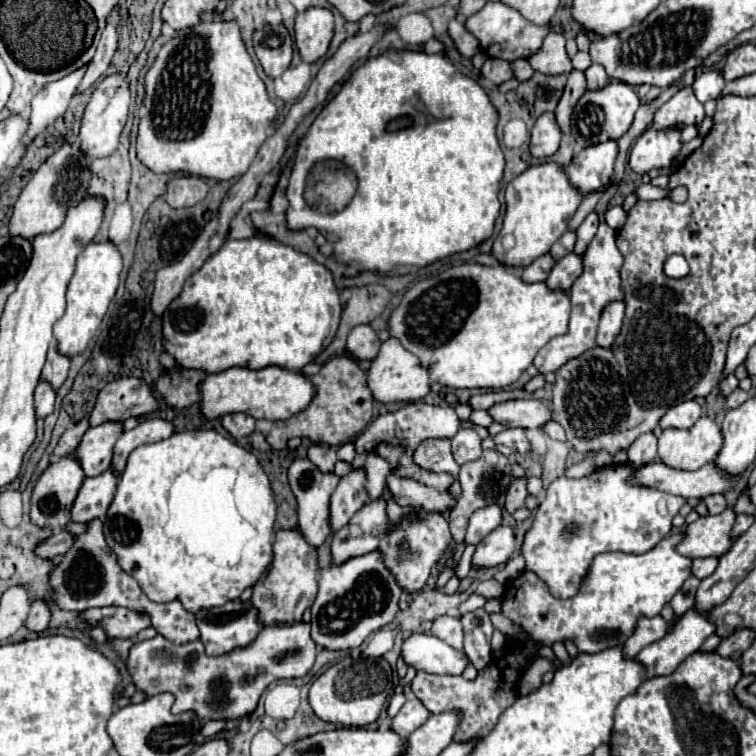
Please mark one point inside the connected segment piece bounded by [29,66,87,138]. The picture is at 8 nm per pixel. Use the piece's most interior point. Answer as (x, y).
(51, 102)

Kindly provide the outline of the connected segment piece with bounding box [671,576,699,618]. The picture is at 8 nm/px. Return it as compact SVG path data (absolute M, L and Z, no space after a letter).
M691 576L691 578L683 584L683 588L673 596L671 606L673 606L673 610L675 610L675 618L681 616L681 614L685 614L685 612L695 604L697 586L699 586L699 580L697 580L695 576Z

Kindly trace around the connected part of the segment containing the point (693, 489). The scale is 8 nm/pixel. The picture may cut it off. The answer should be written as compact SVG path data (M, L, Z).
M655 460L655 462L649 462L647 466L641 466L633 476L631 476L631 482L633 484L639 484L639 486L649 486L649 488L657 488L657 490L663 490L663 492L671 492L675 496L681 496L681 498L707 498L711 494L725 494L727 490L731 490L737 482L739 482L739 476L723 470L721 466L717 466L715 462L709 462L705 464L703 468L699 470L675 470L675 468L669 468L667 464L663 464L661 460Z

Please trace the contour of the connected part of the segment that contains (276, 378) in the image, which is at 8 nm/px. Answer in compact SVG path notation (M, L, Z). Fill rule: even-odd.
M267 366L261 370L249 370L249 368L229 368L219 374L209 374L203 382L203 402L201 410L207 418L217 418L223 414L243 412L253 418L265 418L265 420L287 420L299 410L305 410L311 404L311 398L315 398L315 386L311 386L311 378L285 370L279 366Z

